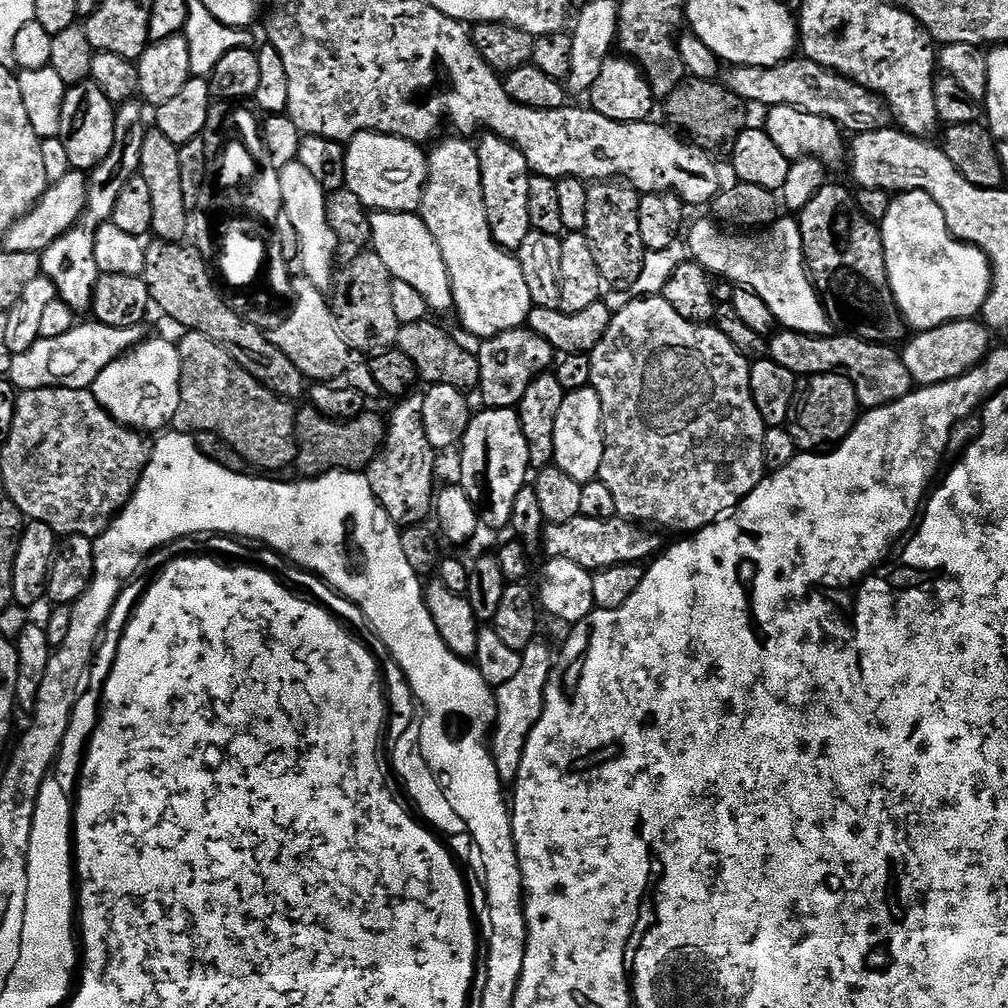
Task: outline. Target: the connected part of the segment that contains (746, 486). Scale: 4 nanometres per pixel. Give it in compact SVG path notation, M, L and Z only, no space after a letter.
M663 295L646 296L630 301L621 312L613 315L602 342L598 342L598 346L590 355L592 357L590 387L602 402L604 419L604 453L598 478L613 495L616 515L619 519L631 520L641 526L657 524L668 532L680 532L676 534L695 534L735 512L741 502L764 481L766 469L762 442L766 426L762 422L762 414L758 414L758 406L754 406L754 398L750 390L750 362L738 351L734 342L730 342L730 338L726 338L726 334L720 332L719 328L708 324L696 324L692 320L682 318L682 314L678 314L678 310L674 310L674 306L670 306L670 302L666 302Z

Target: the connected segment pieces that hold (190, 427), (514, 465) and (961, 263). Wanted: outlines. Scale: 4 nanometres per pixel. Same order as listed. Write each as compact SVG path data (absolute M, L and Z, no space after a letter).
M185 331L184 337L178 340L180 349L180 401L178 402L178 410L174 414L171 427L177 432L187 432L195 434L198 432L209 432L210 434L218 434L218 438L222 438L226 442L230 442L230 446L234 446L237 457L241 461L244 460L248 464L253 464L256 468L265 468L265 473L276 474L279 468L291 469L296 462L296 413L297 409L293 407L289 401L284 400L281 396L276 396L266 386L262 386L262 382L258 382L258 378L251 376L246 370L242 370L242 366L238 366L238 362L234 362L232 352L225 348L222 344L216 344L210 338L206 338L206 334L198 334L197 332Z
M484 408L473 415L460 452L459 487L470 498L470 502L480 513L480 522L485 529L505 528L512 523L514 498L518 498L518 490L526 486L524 480L530 476L528 447L526 434L522 434L520 414L516 408Z
M901 192L895 197L886 221L886 255L888 277L896 305L904 315L904 323L916 332L934 330L951 320L970 320L984 311L984 303L992 292L992 264L981 248L956 240L946 226L946 218L925 192Z

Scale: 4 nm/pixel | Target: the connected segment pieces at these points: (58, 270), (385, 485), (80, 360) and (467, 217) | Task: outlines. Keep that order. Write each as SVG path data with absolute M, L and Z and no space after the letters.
M140 102L119 105L116 113L114 146L107 158L90 173L88 205L80 215L80 223L57 238L40 258L43 275L48 276L50 282L54 282L57 297L64 300L66 306L70 306L78 314L87 313L91 309L94 290L102 275L98 262L94 258L96 231L100 229L101 224L111 221L114 202L118 202L118 194L121 193L122 186L126 186L126 182L130 182L130 178L140 171L142 142L146 131L144 112L146 113L145 105Z
M409 394L397 403L400 405L393 410L392 417L389 415L386 420L388 437L384 440L384 446L374 458L372 465L366 469L366 475L374 490L377 504L382 506L382 510L386 510L388 517L401 529L423 525L423 520L427 516L429 519L434 512L434 489L437 487L436 456L438 456L438 452L437 449L430 446L430 438L426 438L426 425L422 423L423 401L423 395Z
M95 322L77 323L62 338L39 339L22 354L12 356L7 379L11 380L13 386L20 392L30 390L42 390L43 388L86 388L91 389L92 384L114 362L125 352L132 351L137 344L145 339L146 333L143 327L119 328L118 326L106 326Z
M467 139L444 140L433 152L427 153L428 185L424 187L424 197L418 213L424 225L434 234L446 262L452 287L452 303L455 315L460 315L460 324L472 336L487 338L525 327L528 316L534 307L530 290L526 286L526 277L522 275L519 259L511 251L500 248L494 242L490 222L486 218L486 202L482 194L482 170L480 154L472 148Z

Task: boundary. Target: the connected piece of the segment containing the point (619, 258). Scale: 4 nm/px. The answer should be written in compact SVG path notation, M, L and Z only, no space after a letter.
M596 182L586 194L586 226L584 232L594 250L601 281L605 285L628 286L640 277L646 249L642 230L638 230L638 206L641 193L627 182Z

